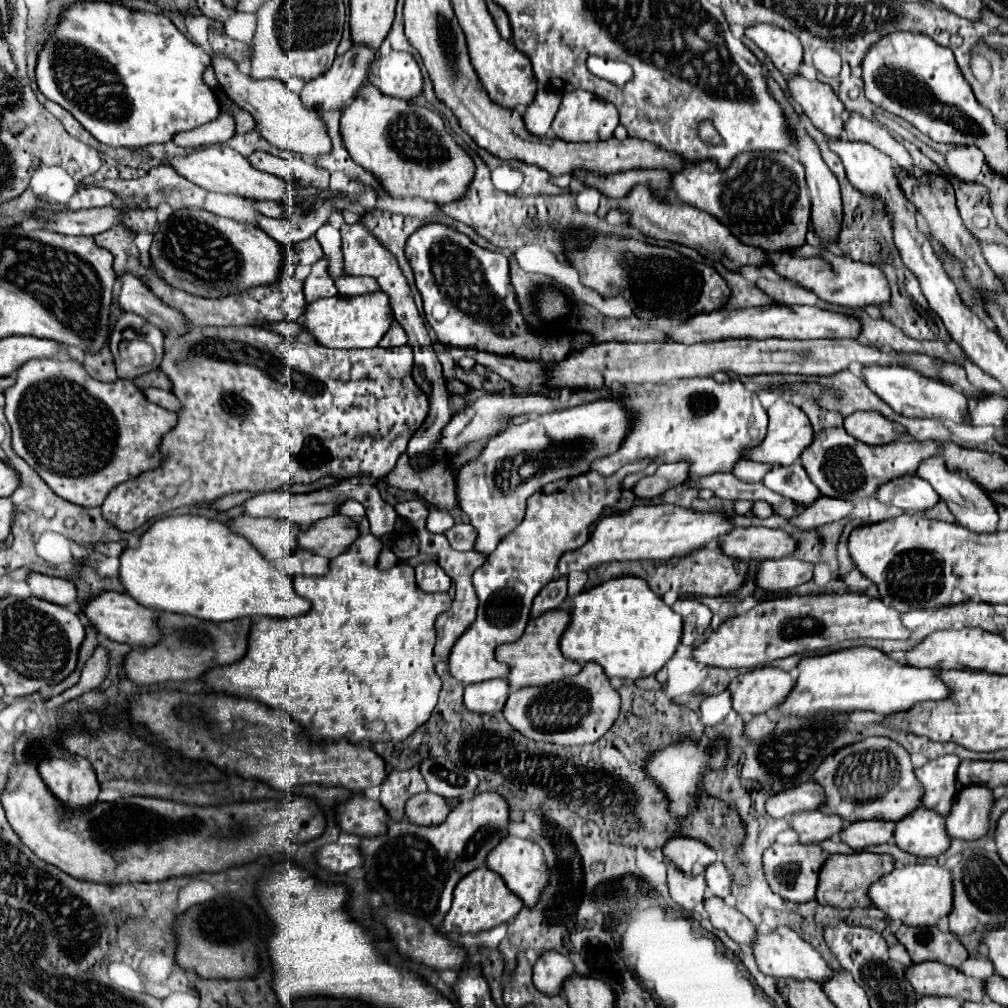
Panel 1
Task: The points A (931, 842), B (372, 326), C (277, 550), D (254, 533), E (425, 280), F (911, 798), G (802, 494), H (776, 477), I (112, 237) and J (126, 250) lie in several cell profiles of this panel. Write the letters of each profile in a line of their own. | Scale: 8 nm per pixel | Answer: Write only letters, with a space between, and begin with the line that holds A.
A
B
C D
E
F
G H
I J

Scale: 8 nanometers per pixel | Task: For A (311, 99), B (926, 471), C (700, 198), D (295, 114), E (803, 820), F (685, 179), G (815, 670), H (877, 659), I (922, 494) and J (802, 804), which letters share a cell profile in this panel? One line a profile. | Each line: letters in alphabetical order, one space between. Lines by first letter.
A
B
C F
D
E
G H
I
J

